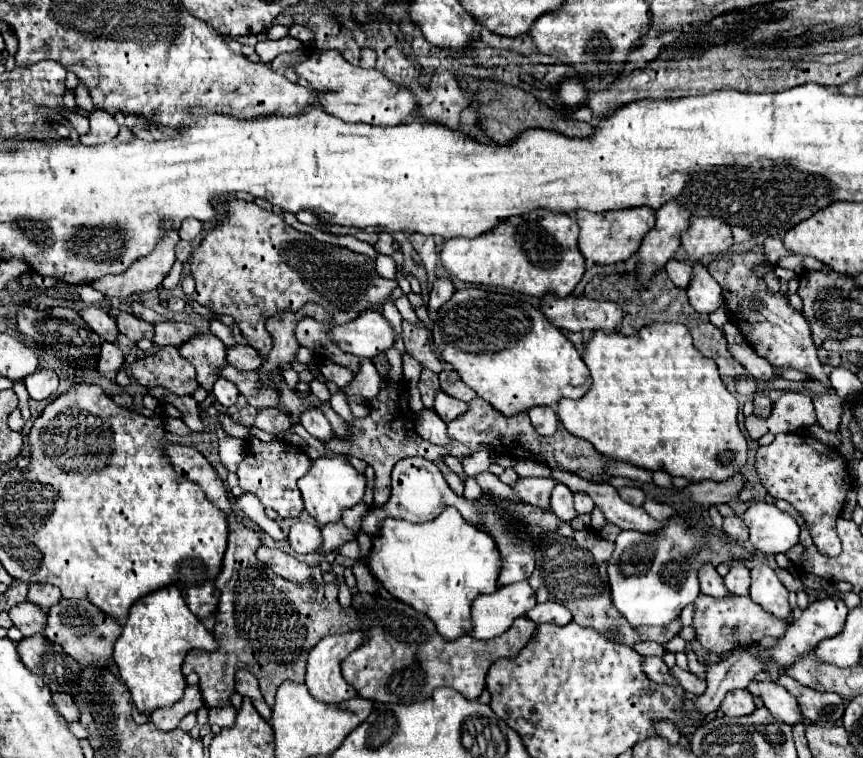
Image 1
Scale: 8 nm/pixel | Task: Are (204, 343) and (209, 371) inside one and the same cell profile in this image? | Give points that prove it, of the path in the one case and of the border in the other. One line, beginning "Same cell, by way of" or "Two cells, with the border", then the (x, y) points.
Same cell, by way of (199, 358)

